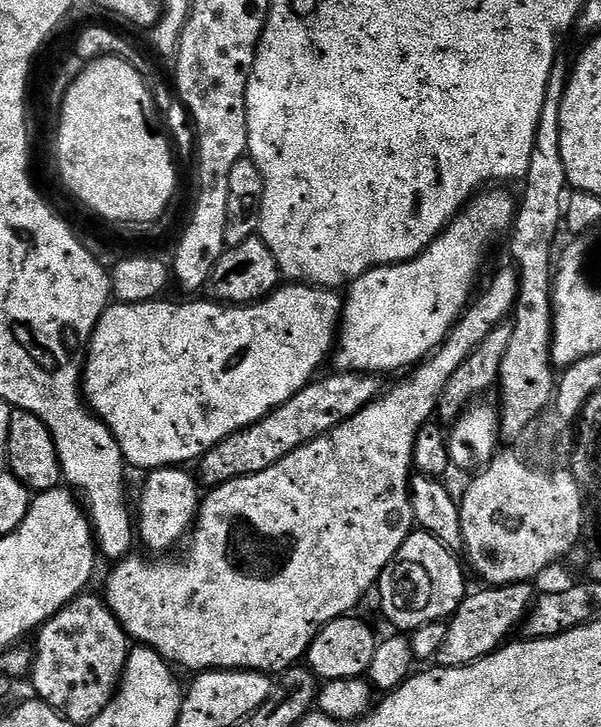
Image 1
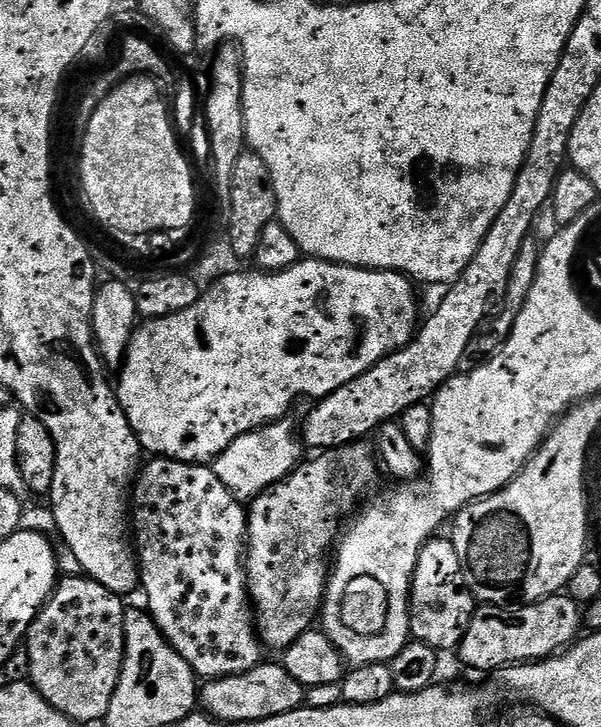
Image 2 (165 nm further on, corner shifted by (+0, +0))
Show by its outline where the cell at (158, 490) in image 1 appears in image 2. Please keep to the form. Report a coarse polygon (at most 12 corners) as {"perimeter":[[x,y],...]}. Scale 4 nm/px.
{"perimeter":[[167,458],[130,493],[148,615],[201,681],[254,670],[248,513]]}

